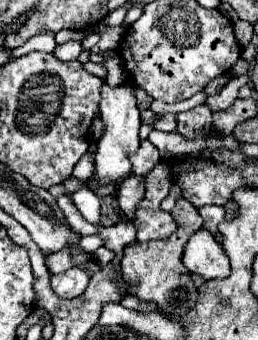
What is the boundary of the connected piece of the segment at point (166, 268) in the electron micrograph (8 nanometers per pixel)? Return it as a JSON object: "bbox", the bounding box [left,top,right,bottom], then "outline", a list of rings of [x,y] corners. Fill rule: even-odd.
{"bbox":[120,198,202,318],"outline":[[[178,198],[172,214],[176,222],[180,224],[180,230],[168,240],[128,244],[120,260],[120,272],[126,282],[128,294],[136,296],[140,302],[154,302],[162,310],[162,314],[170,318],[178,318],[186,314],[186,310],[190,310],[198,300],[198,290],[194,282],[190,280],[190,274],[186,274],[186,268],[178,266],[178,260],[182,258],[182,250],[188,238],[202,228],[202,218],[198,210],[186,198]]]}

